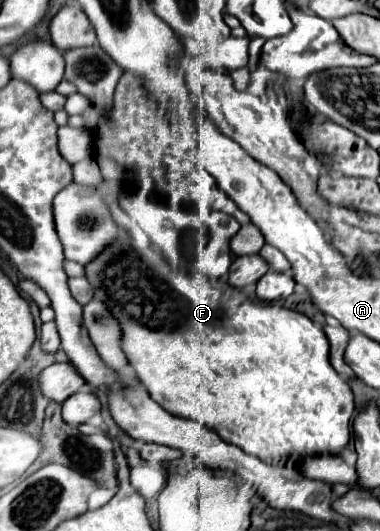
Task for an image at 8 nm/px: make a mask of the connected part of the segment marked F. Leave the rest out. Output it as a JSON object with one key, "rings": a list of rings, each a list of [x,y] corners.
{"rings":[[[122,235],[110,249],[102,251],[90,265],[86,265],[86,277],[96,287],[96,297],[106,301],[106,305],[112,309],[112,313],[122,321],[122,349],[126,349],[126,357],[130,365],[134,367],[138,379],[146,385],[150,397],[168,413],[178,417],[190,417],[210,429],[214,429],[226,443],[232,443],[240,447],[242,451],[260,457],[264,463],[272,467],[298,467],[298,463],[304,457],[316,457],[316,455],[340,455],[348,441],[350,441],[350,421],[354,417],[356,405],[354,405],[354,393],[344,381],[336,369],[330,363],[330,343],[320,327],[316,327],[314,321],[310,321],[306,315],[296,313],[286,307],[278,305],[256,305],[252,303],[240,289],[234,289],[228,285],[226,277],[214,281],[208,277],[202,277],[202,273],[196,273],[194,277],[186,273],[174,273],[166,261],[162,261],[162,255],[158,251],[148,249],[148,253],[136,253],[132,247],[130,237]]]}

